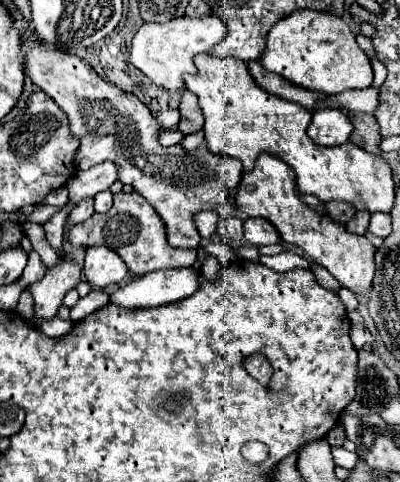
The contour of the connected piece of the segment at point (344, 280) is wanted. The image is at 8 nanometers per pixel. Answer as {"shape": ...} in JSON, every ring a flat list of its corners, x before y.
{"shape":[[261,152,255,168,245,172,241,184,237,188,237,208,247,216,261,216,269,220,281,234,283,242,295,244,305,250,305,256,323,268,327,268,341,286,349,288,355,294,361,294,371,288,371,280,375,274,375,252,377,248,365,236,351,234,339,222,333,222,327,214,319,214,317,210,309,208,297,196,295,172,277,156,269,152]]}

